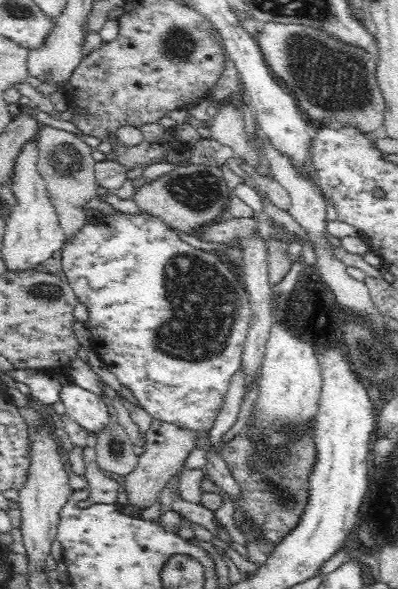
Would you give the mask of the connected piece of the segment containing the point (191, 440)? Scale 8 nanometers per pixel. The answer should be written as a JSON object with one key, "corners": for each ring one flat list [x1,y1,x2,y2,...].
{"corners":[[152,417,148,429,144,431,144,451,140,455,136,455,137,465,134,470,128,471,128,474,124,475,123,487,125,488,123,489,129,497,128,505,135,509,142,509,154,500,158,500,160,491,174,476,174,473,184,468,185,459,198,443,200,435,202,433,197,430,197,427,186,427]]}

